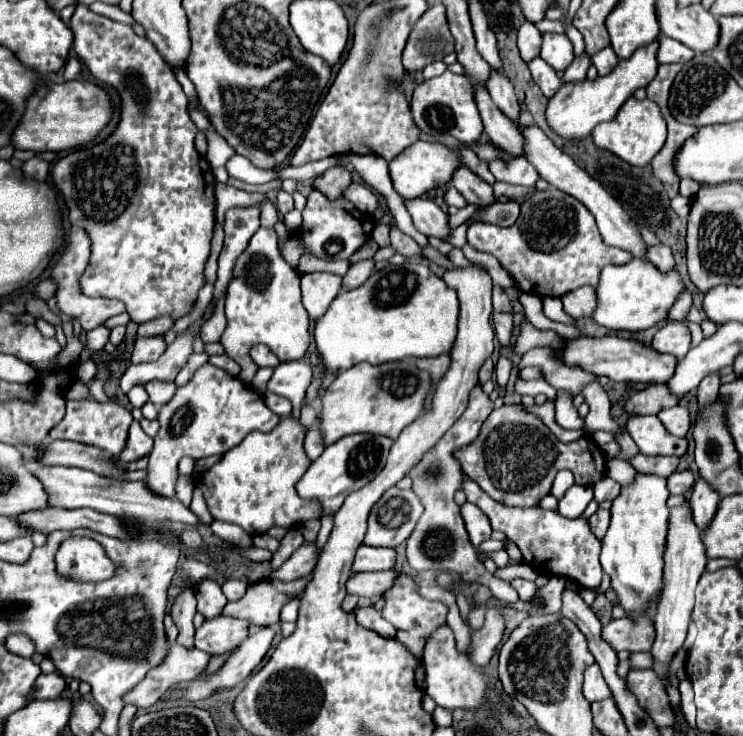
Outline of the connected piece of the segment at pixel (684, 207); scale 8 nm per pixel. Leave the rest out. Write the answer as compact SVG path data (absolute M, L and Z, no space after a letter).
M680 193L672 199L672 209L680 215L680 217L686 217L688 215L688 211L690 211L690 199L686 199L686 197L682 197Z

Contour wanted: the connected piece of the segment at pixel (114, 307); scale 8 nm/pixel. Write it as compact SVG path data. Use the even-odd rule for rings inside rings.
M72 227L70 235L68 235L68 245L66 245L66 251L64 255L54 263L52 267L52 279L58 283L58 291L56 291L56 299L58 299L58 309L64 313L64 315L70 315L70 317L76 317L80 319L82 328L85 331L94 329L98 325L102 325L108 317L112 315L118 315L122 313L122 301L118 299L92 299L88 295L82 293L80 285L78 285L78 279L84 273L86 269L90 254L91 254L92 241L88 239L88 233L82 229L82 227Z

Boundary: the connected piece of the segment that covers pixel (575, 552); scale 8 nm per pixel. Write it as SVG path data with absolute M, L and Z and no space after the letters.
M462 475L462 489L468 497L470 503L478 505L490 519L492 529L506 533L508 539L512 539L518 549L522 551L522 561L532 563L538 573L550 573L550 575L560 575L568 581L580 583L588 589L596 589L602 581L602 567L598 561L600 555L600 541L588 527L586 517L576 517L576 519L566 519L558 511L548 511L542 507L528 507L528 509L518 509L518 507L508 507L504 503L492 501L492 497L486 495L478 487L476 481L468 479Z

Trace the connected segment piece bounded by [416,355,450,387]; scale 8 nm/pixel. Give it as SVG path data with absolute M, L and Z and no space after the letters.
M440 355L440 357L426 357L426 359L416 359L416 365L420 369L426 369L432 373L432 385L436 387L436 383L440 381L440 377L446 373L446 369L450 367L450 357L448 355Z

